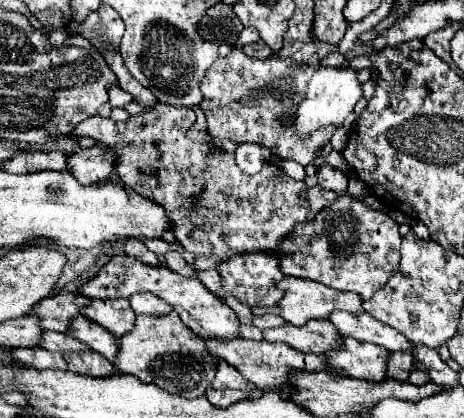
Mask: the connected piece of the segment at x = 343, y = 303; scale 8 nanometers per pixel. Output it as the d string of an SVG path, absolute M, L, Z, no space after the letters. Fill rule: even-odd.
M285 276L275 286L283 292L283 298L277 302L281 308L279 316L293 326L301 326L309 318L327 318L333 310L347 310L353 314L363 312L357 294L333 290L319 282Z

